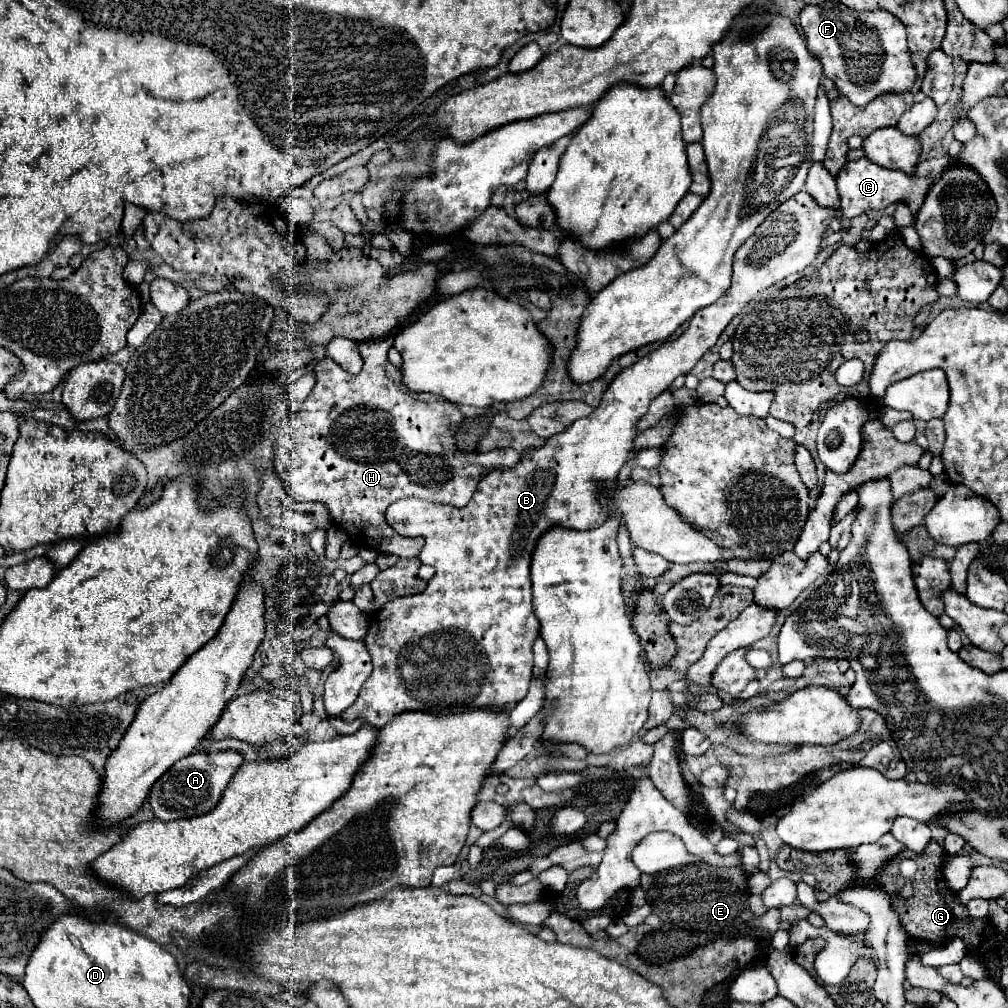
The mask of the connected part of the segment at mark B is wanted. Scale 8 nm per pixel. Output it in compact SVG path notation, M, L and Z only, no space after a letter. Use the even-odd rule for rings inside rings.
M805 191L793 195L791 199L787 199L785 203L781 203L757 229L755 233L735 251L735 259L733 259L733 283L729 287L729 291L725 295L721 295L719 301L715 301L713 305L697 311L697 315L693 315L689 327L675 339L675 341L665 341L659 349L651 351L649 355L645 355L643 359L635 361L631 367L627 367L627 371L621 371L613 383L607 387L599 407L589 415L589 417L583 417L583 419L577 419L575 425L571 425L567 431L559 433L559 435L553 435L541 449L537 449L533 455L521 459L515 467L507 467L507 469L493 469L489 471L481 481L479 481L479 487L471 499L471 503L467 503L467 507L451 507L451 505L441 505L441 503L429 503L429 501L421 501L421 499L415 499L415 497L409 497L409 499L401 499L397 503L393 503L389 509L387 509L387 523L391 527L395 527L395 531L399 531L401 535L421 535L425 537L425 547L419 555L421 563L425 565L433 565L435 567L435 575L427 581L427 587L425 591L421 591L419 595L413 595L413 597L407 597L407 599L393 599L389 603L383 605L383 609L369 619L369 631L367 631L367 637L365 637L365 643L367 643L367 649L369 654L373 657L373 673L369 675L369 679L363 683L359 695L357 695L357 701L347 709L343 711L343 719L345 721L355 721L355 719L363 719L367 723L373 723L375 727L383 727L387 721L391 721L393 715L401 713L401 711L415 711L415 709L421 709L421 711L443 711L447 713L449 709L461 709L461 707L497 707L497 709L513 709L517 701L521 701L527 693L527 687L529 687L529 679L531 679L531 671L533 671L533 653L531 653L531 647L533 647L533 641L535 637L539 635L539 621L537 617L533 615L533 609L531 609L531 579L529 579L529 561L531 561L531 551L535 547L535 541L539 539L539 535L547 529L547 527L553 527L553 525L565 525L569 529L579 529L579 531L585 531L585 529L595 529L599 525L605 523L607 515L605 511L601 509L599 501L597 501L597 483L607 483L611 485L617 475L619 475L619 469L627 463L627 459L631 457L631 445L633 445L633 437L639 433L637 431L637 421L645 415L647 407L649 407L649 401L655 399L661 391L665 391L673 379L681 373L689 373L691 367L717 343L719 335L723 333L723 329L731 323L731 319L753 299L757 297L759 293L763 293L765 289L773 287L777 281L785 279L787 275L793 275L793 273L801 273L805 267L809 267L815 257L819 255L821 251L821 241L823 241L823 235L825 235L825 229L829 227L831 219L841 219L841 211L839 209L825 209L825 207L819 207L815 203L815 199L811 199L811 195L807 195Z

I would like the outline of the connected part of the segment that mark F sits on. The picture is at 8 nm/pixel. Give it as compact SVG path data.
M823 3L823 7L805 5L799 19L807 47L821 61L825 77L833 79L835 87L853 105L863 107L879 95L905 95L911 91L917 71L907 49L903 23L889 11L857 11L841 3Z

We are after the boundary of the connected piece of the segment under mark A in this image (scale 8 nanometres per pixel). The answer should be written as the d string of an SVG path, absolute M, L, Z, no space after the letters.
M231 749L213 751L213 753L191 753L183 759L179 759L151 787L149 803L153 807L153 813L161 821L175 821L175 819L197 817L197 815L209 813L211 809L215 809L215 805L223 797L227 783L231 783L235 771L239 771L243 761L245 761L243 755L239 755L239 751L231 751Z

